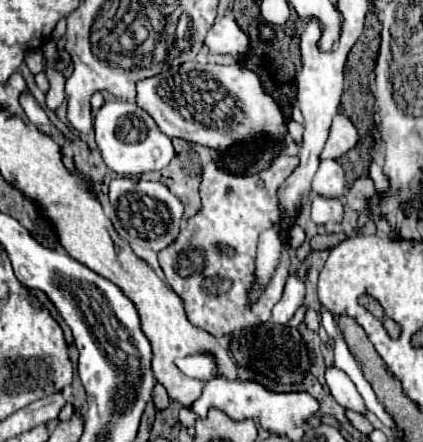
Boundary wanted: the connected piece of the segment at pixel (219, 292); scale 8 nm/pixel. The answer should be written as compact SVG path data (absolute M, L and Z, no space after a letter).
M270 160L270 166L266 166L266 170L258 170L258 174L230 174L219 167L216 162L208 163L202 169L200 183L200 194L202 194L202 204L204 204L202 210L188 220L188 226L180 232L178 242L174 242L174 246L168 246L166 250L158 252L158 262L166 276L166 282L186 302L186 314L190 322L194 322L194 326L204 328L218 340L230 336L236 330L266 322L270 318L270 310L282 298L282 290L288 278L288 264L290 264L286 248L282 252L282 262L278 264L278 270L274 272L274 278L270 280L270 286L266 288L262 298L258 298L258 302L254 304L254 312L246 308L246 292L254 278L252 272L254 272L254 254L256 254L258 234L278 220L280 210L278 210L276 190L288 178L288 174L292 174L292 170L294 170L294 162L290 164L284 162L284 166L272 166L272 160Z

